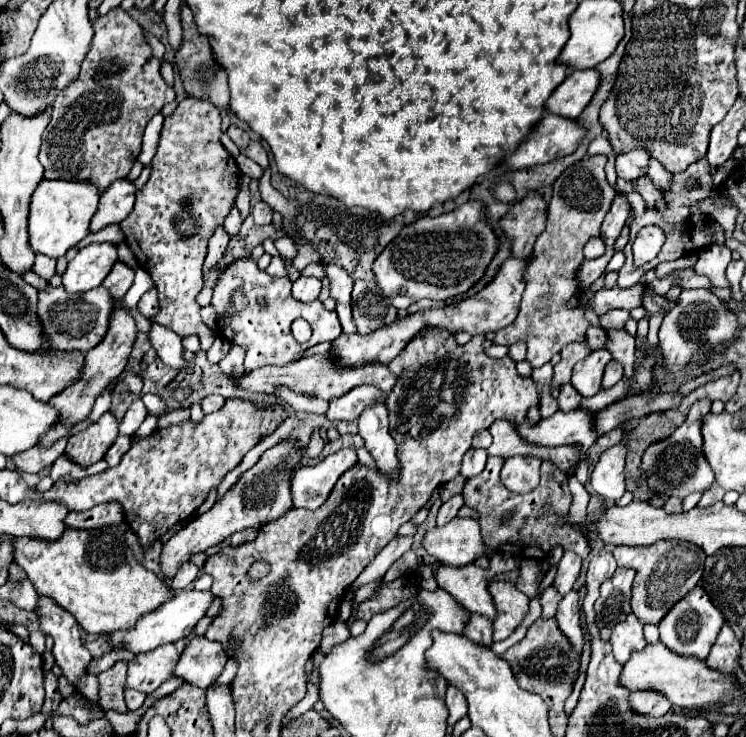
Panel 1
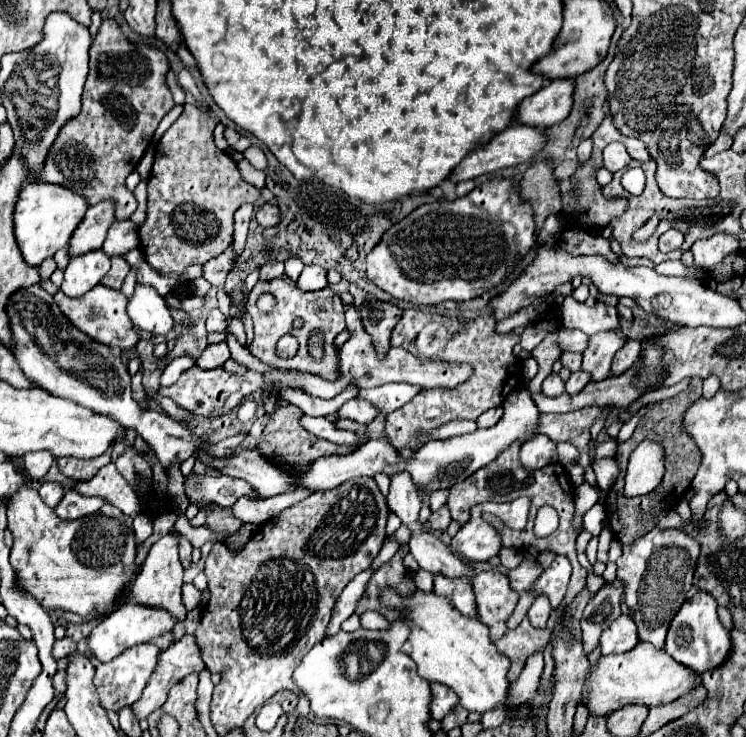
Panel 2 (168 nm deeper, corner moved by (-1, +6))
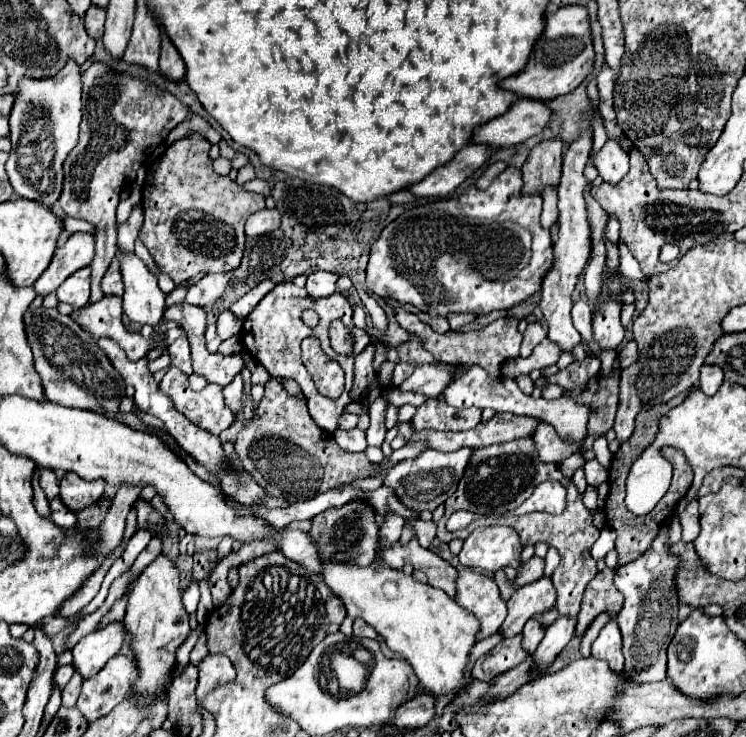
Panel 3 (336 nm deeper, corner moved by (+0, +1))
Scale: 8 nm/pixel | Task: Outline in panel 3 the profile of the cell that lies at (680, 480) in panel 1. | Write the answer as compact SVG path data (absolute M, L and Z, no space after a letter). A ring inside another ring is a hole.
M703 365L701 367L701 377L699 377L699 387L705 395L713 395L723 383L723 371L721 367L713 365Z

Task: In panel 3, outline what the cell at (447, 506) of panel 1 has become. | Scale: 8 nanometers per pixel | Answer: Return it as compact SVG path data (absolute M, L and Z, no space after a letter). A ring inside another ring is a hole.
M417 519L417 523L413 527L415 527L415 533L417 533L419 545L427 549L431 545L431 541L435 539L435 529L437 529L435 523L433 521L421 521L421 519Z

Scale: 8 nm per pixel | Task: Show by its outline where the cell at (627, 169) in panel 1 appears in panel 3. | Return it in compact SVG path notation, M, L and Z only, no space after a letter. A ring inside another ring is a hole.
M607 139L607 143L595 153L593 165L605 183L617 183L629 171L629 155L615 139Z

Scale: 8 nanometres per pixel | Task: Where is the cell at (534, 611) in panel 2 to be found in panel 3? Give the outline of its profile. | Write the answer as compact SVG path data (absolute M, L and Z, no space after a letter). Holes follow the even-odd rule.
M529 619L529 621L525 623L521 635L523 635L523 647L525 647L525 651L533 653L533 651L539 647L539 643L541 643L541 639L543 639L543 635L545 635L545 629L543 629L543 625L541 625L539 621Z

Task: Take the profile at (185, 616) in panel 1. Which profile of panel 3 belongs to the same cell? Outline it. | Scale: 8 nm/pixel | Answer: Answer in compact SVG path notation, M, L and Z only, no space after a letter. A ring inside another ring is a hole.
M111 623L101 631L89 633L83 637L73 649L73 667L79 671L83 679L89 679L97 675L105 663L115 657L121 649L121 643L125 639L125 627L123 623Z

